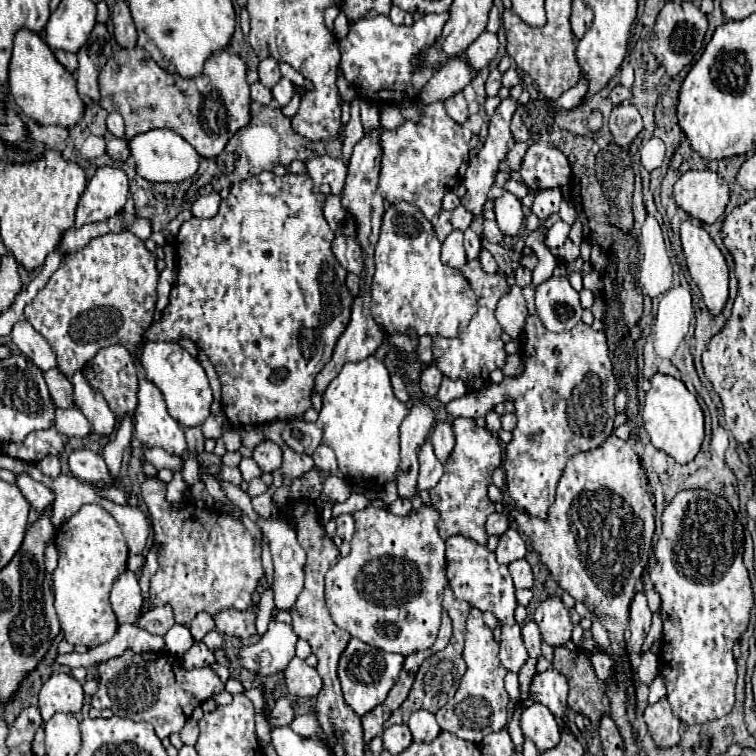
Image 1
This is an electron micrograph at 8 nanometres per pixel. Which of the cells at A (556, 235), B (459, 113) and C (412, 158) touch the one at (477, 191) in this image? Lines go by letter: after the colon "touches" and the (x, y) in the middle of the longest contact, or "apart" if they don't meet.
A: apart
B: apart
C: touches (465, 171)

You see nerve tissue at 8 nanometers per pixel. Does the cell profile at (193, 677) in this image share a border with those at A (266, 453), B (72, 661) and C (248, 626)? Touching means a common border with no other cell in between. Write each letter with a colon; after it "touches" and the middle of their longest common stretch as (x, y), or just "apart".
A: apart
B: touches (132, 651)
C: apart

